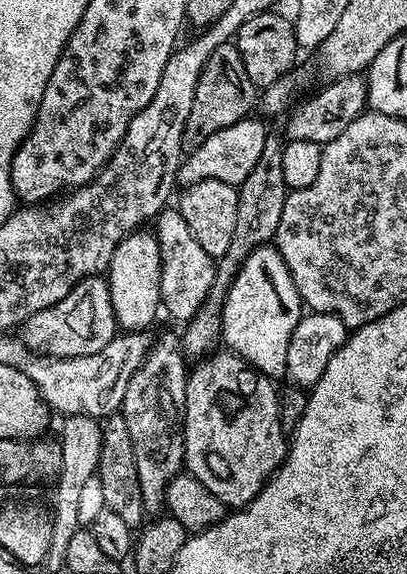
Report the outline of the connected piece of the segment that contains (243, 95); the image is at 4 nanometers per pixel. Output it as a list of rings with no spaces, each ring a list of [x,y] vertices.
[[[233,43],[219,45],[213,55],[209,55],[209,63],[201,71],[201,79],[197,79],[197,95],[193,95],[193,111],[189,111],[189,119],[183,132],[184,154],[192,153],[209,135],[217,135],[225,127],[233,127],[233,123],[243,120],[257,105],[257,86],[249,74],[245,72],[245,63],[241,63],[239,48]]]

